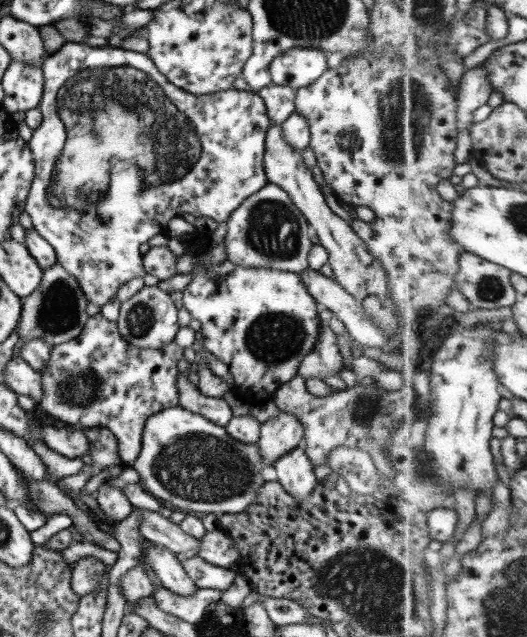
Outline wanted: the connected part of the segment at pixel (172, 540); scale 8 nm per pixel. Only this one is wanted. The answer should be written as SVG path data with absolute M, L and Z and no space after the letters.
M142 509L138 530L147 541L164 546L175 554L182 555L191 548L199 549L201 543L201 539L186 534L179 524L172 523L158 511Z

